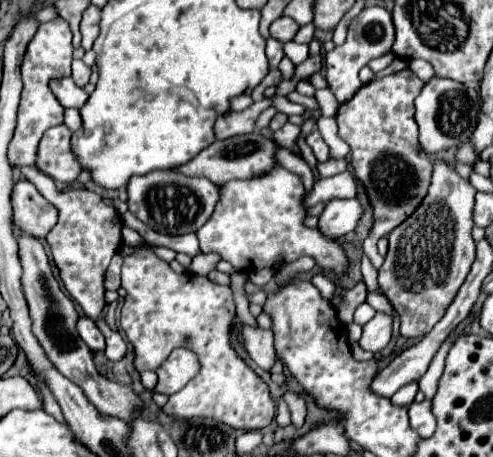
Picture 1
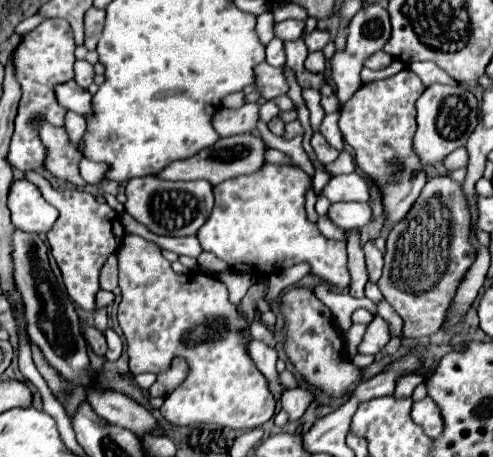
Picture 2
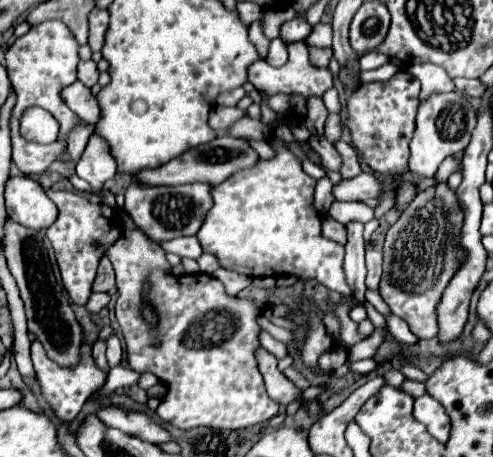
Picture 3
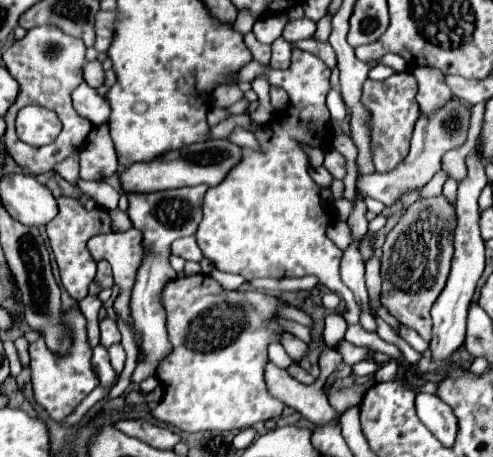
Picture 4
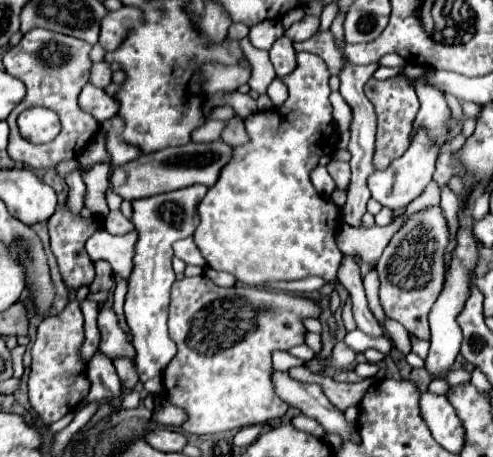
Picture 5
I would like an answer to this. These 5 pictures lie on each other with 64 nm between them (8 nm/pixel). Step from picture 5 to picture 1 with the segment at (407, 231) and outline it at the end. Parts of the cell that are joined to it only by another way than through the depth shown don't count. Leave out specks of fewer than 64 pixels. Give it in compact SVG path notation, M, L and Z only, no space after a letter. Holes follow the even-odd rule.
M436 160L428 196L420 208L388 236L390 246L384 264L378 268L378 284L382 294L400 314L400 334L404 338L420 338L428 334L440 316L444 316L470 272L476 256L476 244L470 234L474 194L474 186L464 180L452 164Z

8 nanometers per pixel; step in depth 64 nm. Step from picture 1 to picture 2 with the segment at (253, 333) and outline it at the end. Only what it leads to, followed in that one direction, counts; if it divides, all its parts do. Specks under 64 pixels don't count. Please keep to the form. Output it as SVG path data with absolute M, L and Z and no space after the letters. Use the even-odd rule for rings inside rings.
M250 340L248 342L248 354L250 358L254 360L256 368L264 374L264 378L268 380L270 384L270 392L276 394L276 392L284 392L284 388L278 384L278 372L276 372L276 360L278 360L278 354L276 354L276 348L260 342L260 340Z

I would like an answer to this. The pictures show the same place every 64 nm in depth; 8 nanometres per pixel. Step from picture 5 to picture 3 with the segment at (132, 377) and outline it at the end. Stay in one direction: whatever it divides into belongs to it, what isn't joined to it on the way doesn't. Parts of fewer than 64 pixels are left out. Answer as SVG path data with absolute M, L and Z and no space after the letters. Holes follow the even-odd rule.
M112 334L106 342L108 342L106 358L108 358L110 368L114 368L114 366L118 366L118 364L120 364L120 360L122 360L122 344L120 344L120 340L118 340L118 336L116 336L116 334Z

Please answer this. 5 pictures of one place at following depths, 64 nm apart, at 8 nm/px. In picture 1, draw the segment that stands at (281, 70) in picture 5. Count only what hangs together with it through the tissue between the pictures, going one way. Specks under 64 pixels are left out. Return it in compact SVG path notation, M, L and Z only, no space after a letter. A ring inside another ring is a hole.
M270 38L270 40L268 40L268 44L266 44L266 56L268 56L268 60L270 60L270 66L272 66L272 68L276 68L276 66L280 64L282 56L284 56L282 42L276 42L274 38Z

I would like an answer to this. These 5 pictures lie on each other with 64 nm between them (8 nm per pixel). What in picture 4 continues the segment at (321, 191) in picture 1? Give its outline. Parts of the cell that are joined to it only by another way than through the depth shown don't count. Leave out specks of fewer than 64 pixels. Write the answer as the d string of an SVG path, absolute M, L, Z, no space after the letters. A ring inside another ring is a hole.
M450 98L440 110L428 114L420 114L420 118L416 120L416 128L414 128L414 136L410 142L410 152L404 158L404 162L386 174L364 174L358 178L356 182L356 190L364 192L370 198L376 198L380 202L394 204L404 192L408 190L418 190L424 184L428 184L428 180L432 180L432 176L442 168L442 156L452 150L452 148L460 148L466 138L468 138L468 126L470 126L470 108L458 100L458 98Z

